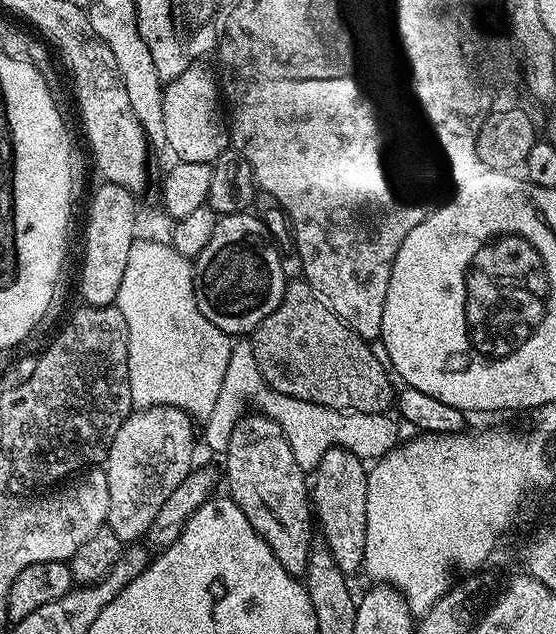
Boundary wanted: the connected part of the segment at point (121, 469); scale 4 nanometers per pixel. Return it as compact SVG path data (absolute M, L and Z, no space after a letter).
M156 405L131 411L128 419L116 430L116 438L112 438L110 452L106 456L104 471L108 478L108 514L106 524L124 542L138 542L146 535L146 531L156 522L156 514L160 514L160 506L168 502L168 494L184 482L184 478L195 467L194 436L196 440L195 421L183 409L171 405Z

